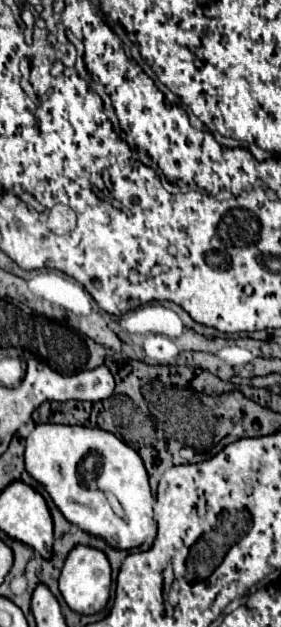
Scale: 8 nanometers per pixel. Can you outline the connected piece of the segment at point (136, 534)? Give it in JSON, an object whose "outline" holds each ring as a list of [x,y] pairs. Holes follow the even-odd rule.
{"outline":[[[38,424],[26,440],[24,460],[26,460],[26,472],[44,486],[44,490],[50,494],[62,516],[82,532],[106,540],[116,550],[140,548],[154,536],[154,518],[152,518],[154,496],[150,492],[146,468],[138,452],[120,442],[114,434],[104,432],[100,428]],[[112,500],[118,502],[120,510],[110,510]]]}

